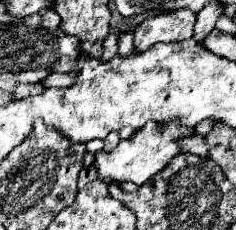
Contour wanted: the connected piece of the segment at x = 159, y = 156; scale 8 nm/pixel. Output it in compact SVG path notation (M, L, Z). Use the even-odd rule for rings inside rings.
M148 122L138 132L134 132L128 140L120 140L120 144L112 152L98 152L94 156L92 166L96 168L100 180L110 180L110 182L128 180L128 182L142 186L148 178L152 178L156 172L160 172L170 162L170 158L174 158L178 154L176 138L192 136L192 134L194 134L194 128L184 130L180 126L170 126L168 130L164 130L162 126L156 126L156 122Z

